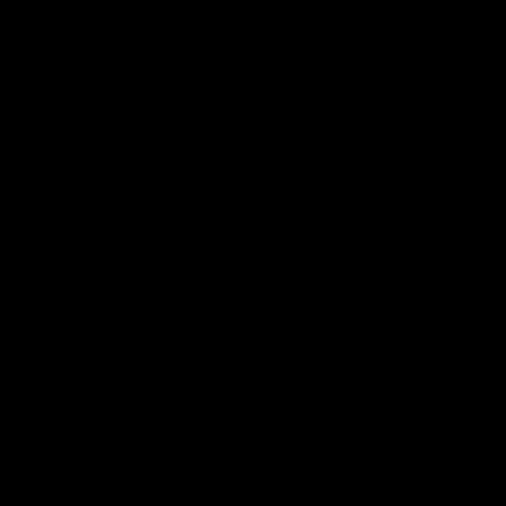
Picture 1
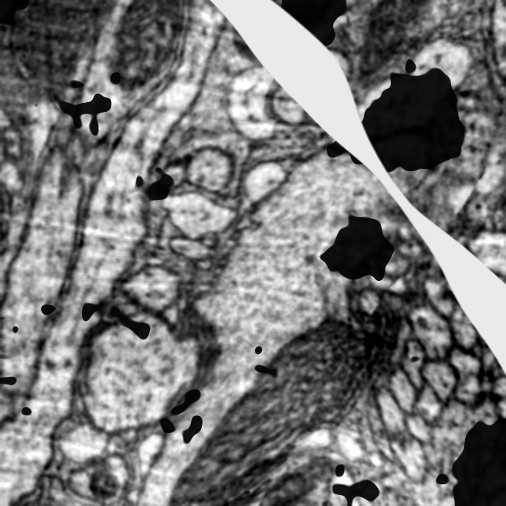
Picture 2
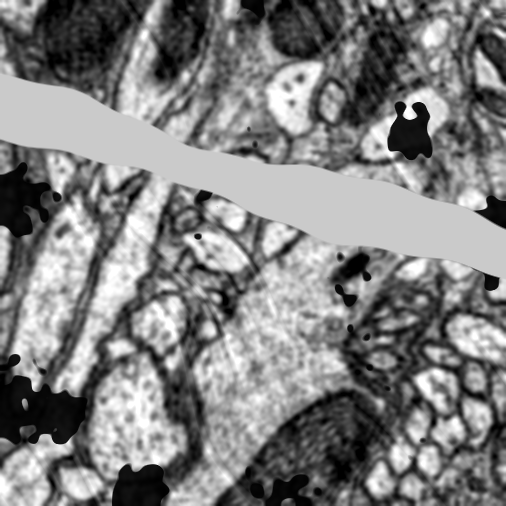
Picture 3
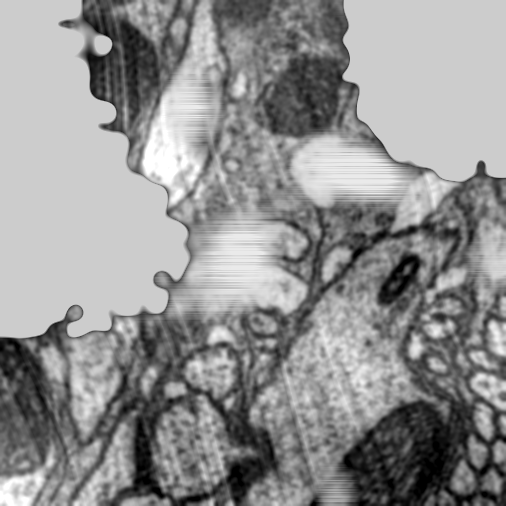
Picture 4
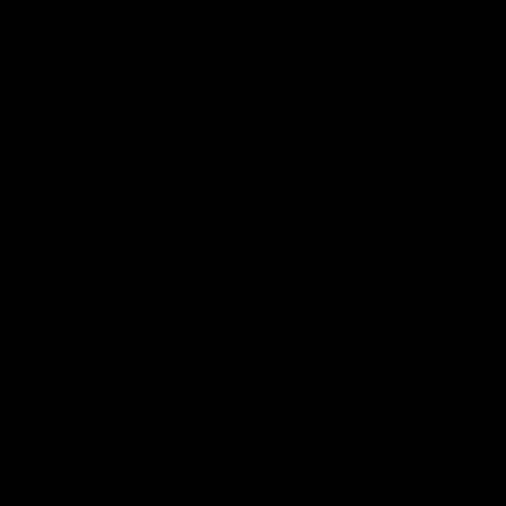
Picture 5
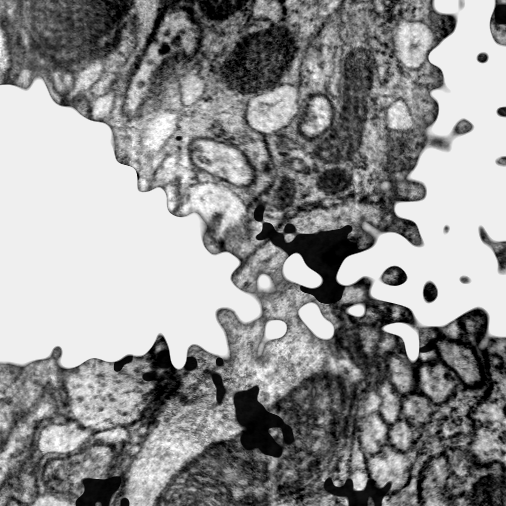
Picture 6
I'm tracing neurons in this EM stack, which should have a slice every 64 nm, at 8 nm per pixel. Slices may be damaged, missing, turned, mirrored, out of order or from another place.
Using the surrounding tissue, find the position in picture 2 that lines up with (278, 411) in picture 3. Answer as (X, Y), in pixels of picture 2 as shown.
(277, 332)

